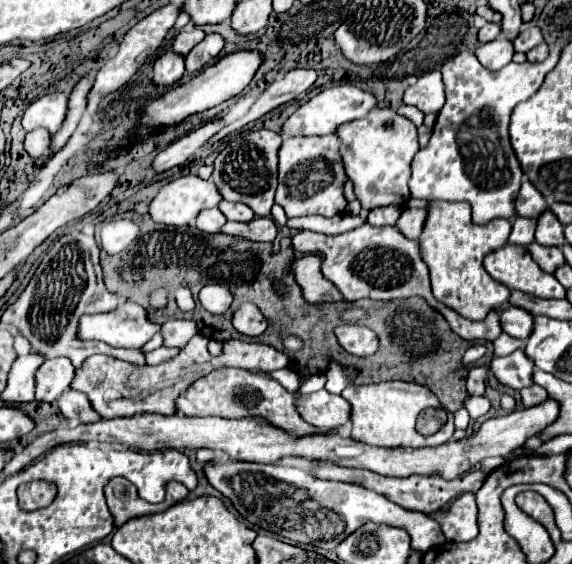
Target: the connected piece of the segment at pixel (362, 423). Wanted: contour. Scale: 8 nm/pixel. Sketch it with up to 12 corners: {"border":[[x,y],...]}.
{"border":[[389,380],[347,386],[351,436],[387,448],[439,446],[451,414],[421,436],[421,410],[441,406],[427,386]]}

